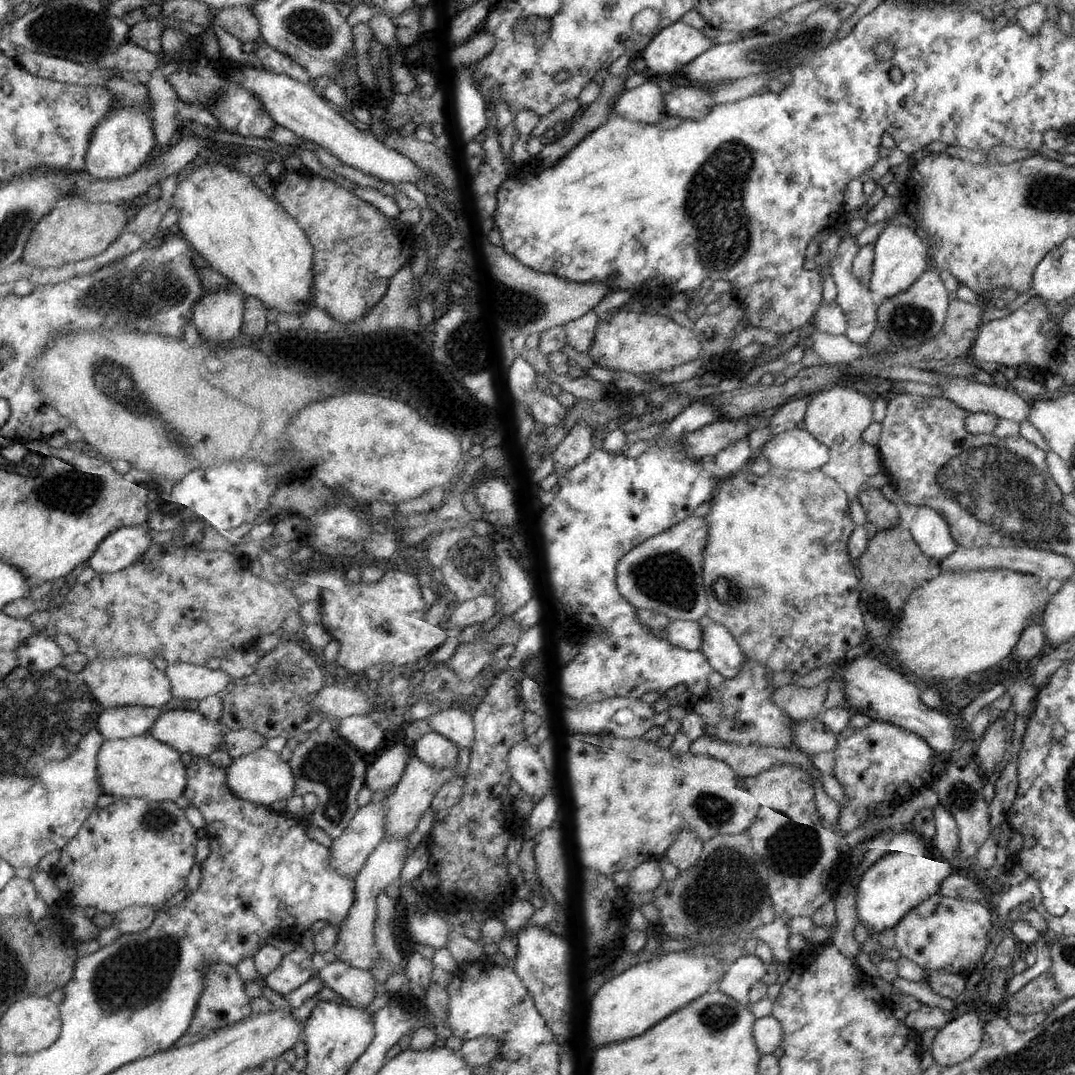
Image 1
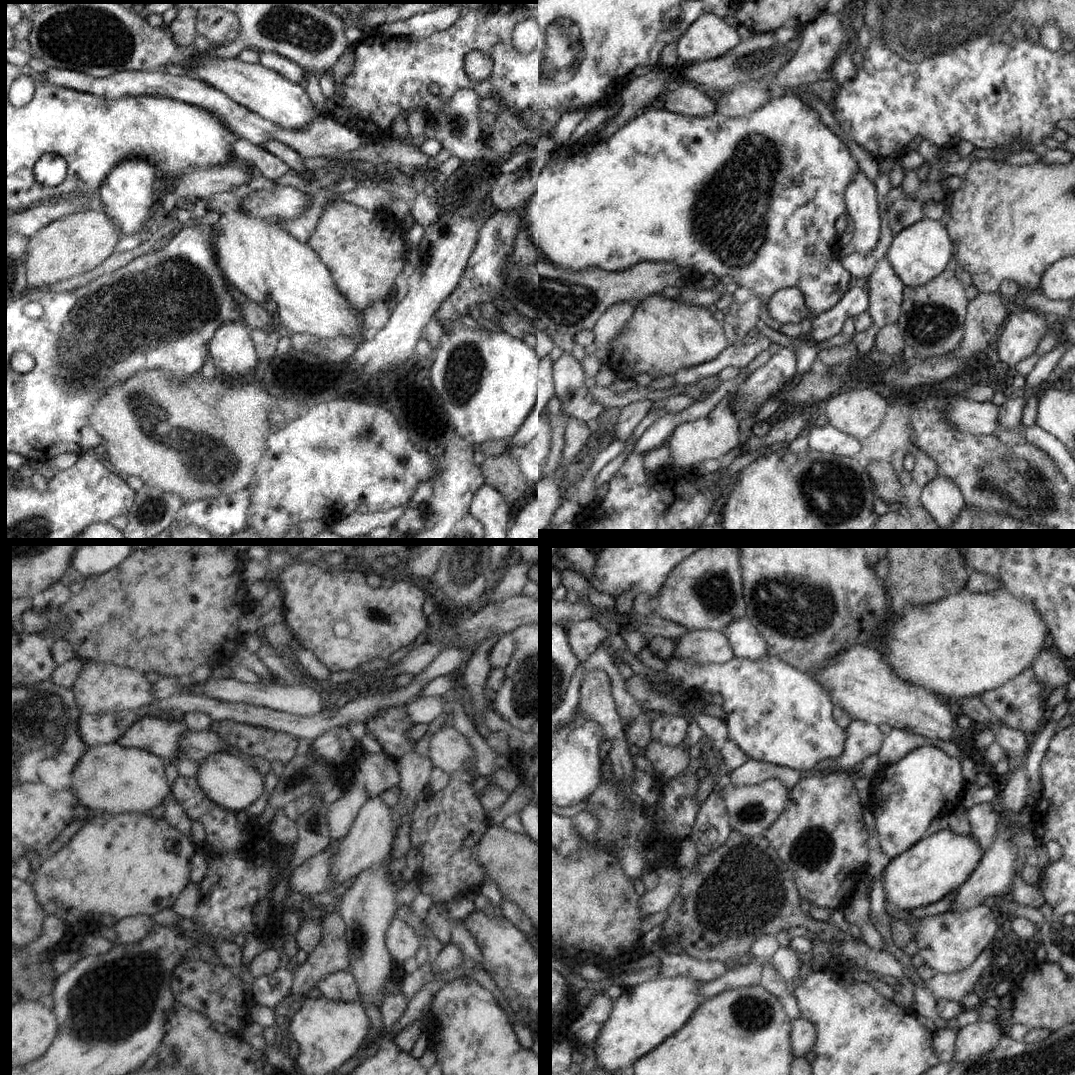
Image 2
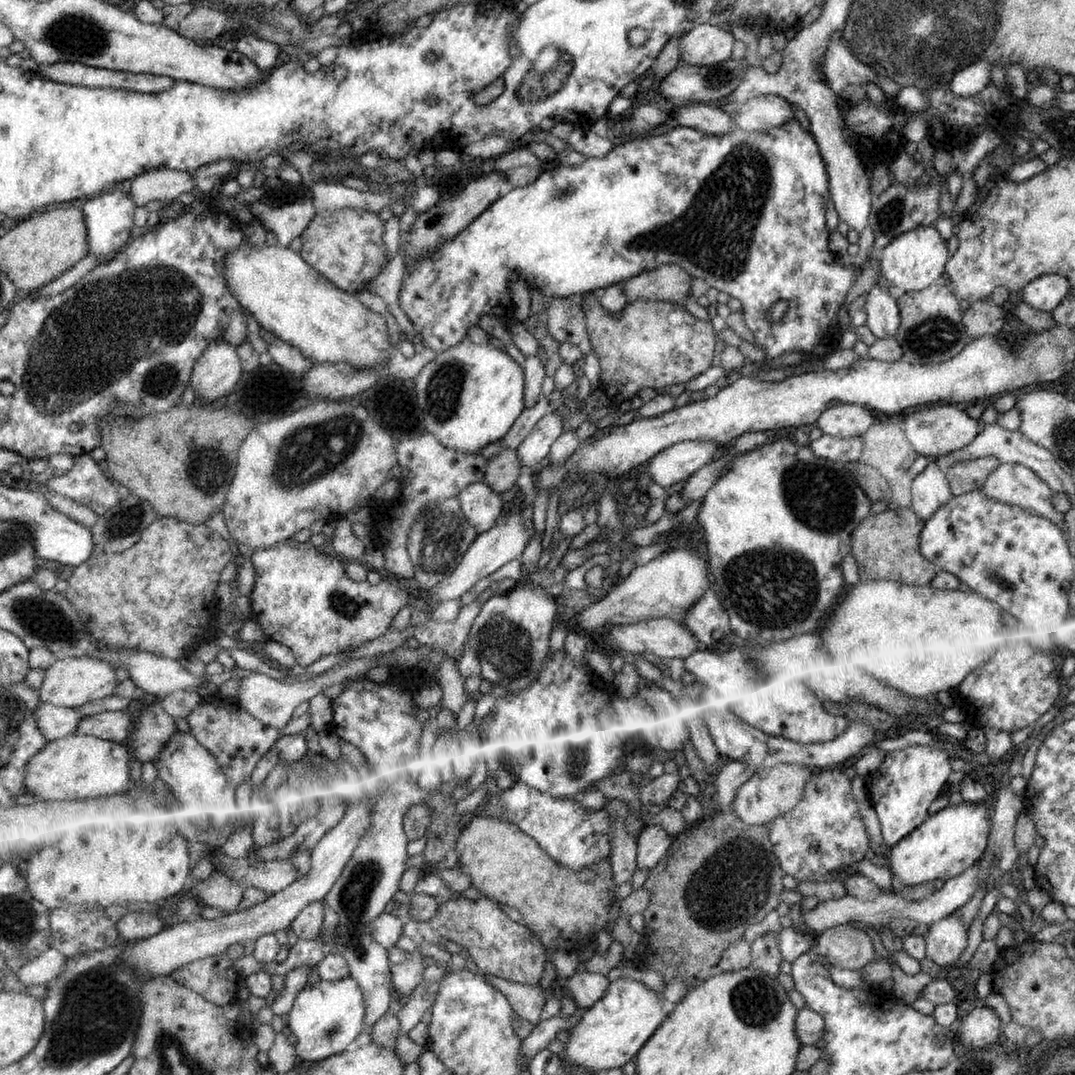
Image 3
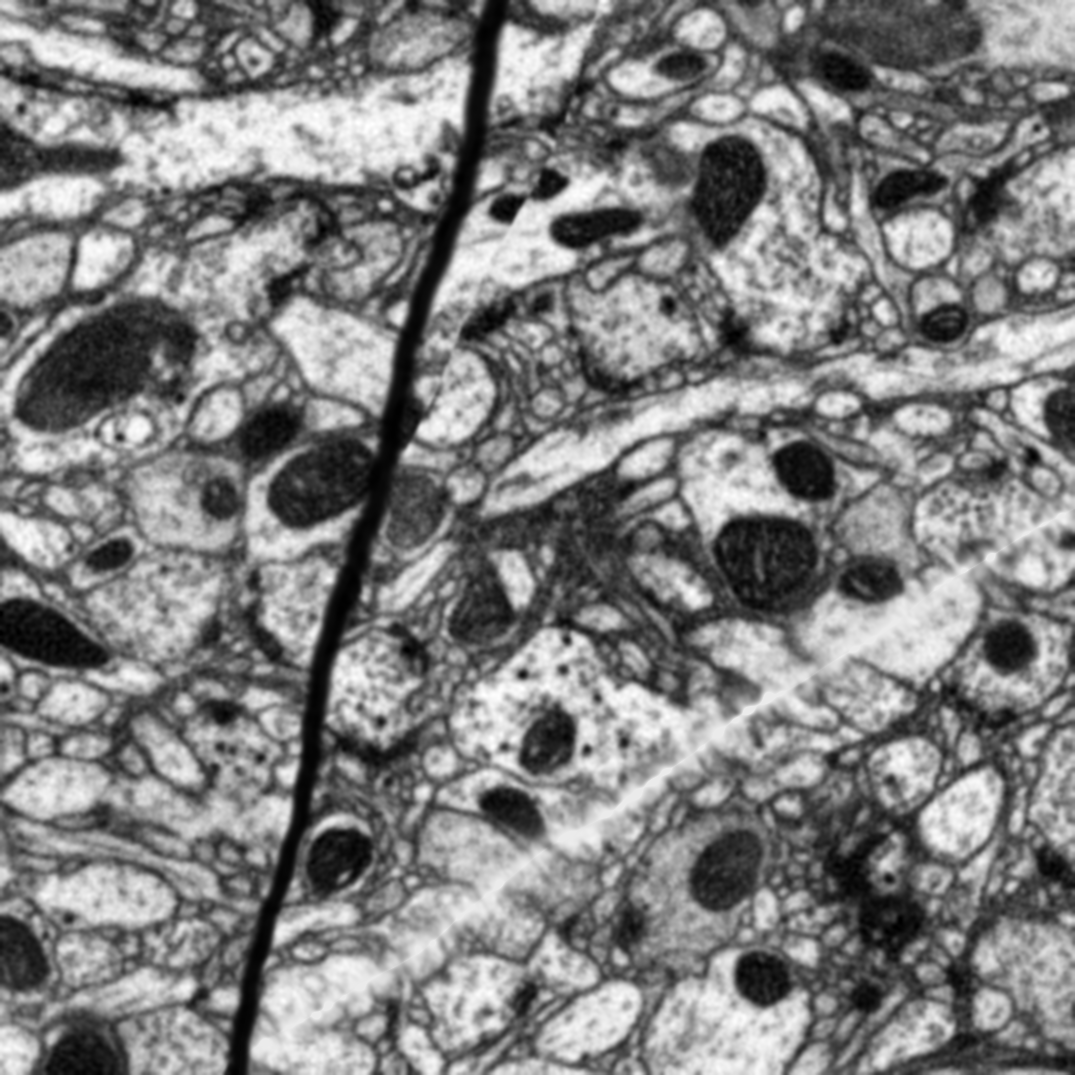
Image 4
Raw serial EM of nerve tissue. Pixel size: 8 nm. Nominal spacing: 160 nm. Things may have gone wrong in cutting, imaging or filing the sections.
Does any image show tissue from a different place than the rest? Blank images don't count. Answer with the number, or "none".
none

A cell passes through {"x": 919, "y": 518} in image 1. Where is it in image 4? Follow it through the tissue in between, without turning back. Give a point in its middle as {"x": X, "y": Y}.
{"x": 938, "y": 465}

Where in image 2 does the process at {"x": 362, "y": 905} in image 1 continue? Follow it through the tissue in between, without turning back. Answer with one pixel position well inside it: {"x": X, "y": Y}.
{"x": 332, "y": 955}

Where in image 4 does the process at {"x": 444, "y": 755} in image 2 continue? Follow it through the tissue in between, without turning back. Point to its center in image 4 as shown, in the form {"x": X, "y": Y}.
{"x": 440, "y": 761}

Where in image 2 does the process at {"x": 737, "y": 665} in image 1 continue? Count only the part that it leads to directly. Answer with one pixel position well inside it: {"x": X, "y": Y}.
{"x": 747, "y": 643}

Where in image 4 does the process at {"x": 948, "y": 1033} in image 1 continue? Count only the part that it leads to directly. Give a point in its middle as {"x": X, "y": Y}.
{"x": 990, "y": 1009}

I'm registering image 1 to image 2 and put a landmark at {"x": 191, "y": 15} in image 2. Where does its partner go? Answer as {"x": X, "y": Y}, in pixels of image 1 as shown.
{"x": 184, "y": 5}

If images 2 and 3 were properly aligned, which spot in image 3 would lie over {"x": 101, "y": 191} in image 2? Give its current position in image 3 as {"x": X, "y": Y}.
{"x": 87, "y": 190}

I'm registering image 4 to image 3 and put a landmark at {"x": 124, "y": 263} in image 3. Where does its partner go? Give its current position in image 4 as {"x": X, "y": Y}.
{"x": 127, "y": 282}

